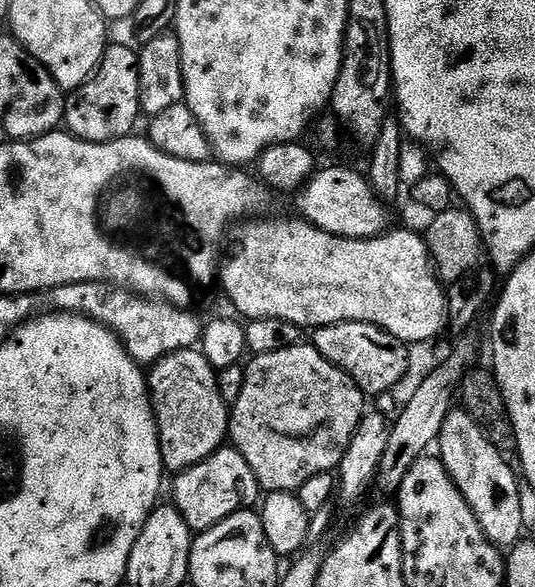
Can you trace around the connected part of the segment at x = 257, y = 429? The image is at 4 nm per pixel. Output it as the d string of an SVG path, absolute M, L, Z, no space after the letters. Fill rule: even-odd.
M298 344L288 346L279 352L271 352L270 354L259 354L252 359L253 363L245 366L245 383L243 384L243 393L240 394L239 400L231 408L231 417L229 420L228 437L231 439L232 445L243 456L243 460L247 460L247 464L251 464L251 472L255 472L257 477L257 485L262 491L272 492L274 490L287 490L290 492L300 491L301 486L307 480L311 480L311 476L316 474L327 474L336 471L340 467L341 461L345 459L347 448L351 444L351 440L355 436L357 426L360 424L363 415L366 413L367 402L366 395L361 393L352 380L346 376L337 366L332 366L318 352L317 347L312 344Z

